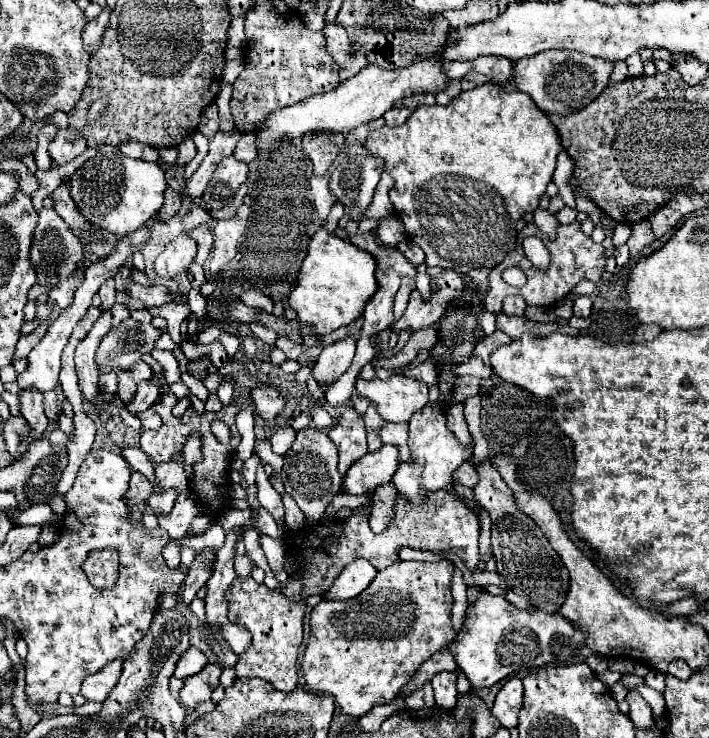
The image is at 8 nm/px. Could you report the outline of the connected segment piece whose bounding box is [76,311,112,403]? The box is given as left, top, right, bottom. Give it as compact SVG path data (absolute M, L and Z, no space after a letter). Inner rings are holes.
M102 311L100 319L94 323L92 331L86 335L84 341L78 343L76 347L76 371L78 371L78 385L80 391L86 399L94 399L100 395L98 389L98 371L96 371L96 361L94 361L94 353L102 341L102 337L110 331L110 321L112 321L112 313L110 311Z

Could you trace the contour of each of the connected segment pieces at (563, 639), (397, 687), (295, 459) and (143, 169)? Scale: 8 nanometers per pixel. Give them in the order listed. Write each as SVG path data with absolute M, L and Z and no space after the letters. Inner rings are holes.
M480 591L480 595L474 599L474 603L470 603L468 609L466 609L462 629L460 629L454 645L450 647L450 653L454 655L456 665L468 677L472 687L490 689L500 679L504 679L504 677L508 677L512 673L518 673L518 671L536 669L536 667L542 667L542 665L548 665L548 663L564 663L564 665L568 665L568 663L584 661L578 655L578 647L584 643L584 637L586 637L586 633L576 629L562 615L546 615L542 611L532 611L532 613L520 611L520 609L512 607L504 597L496 597L496 595L490 595L486 591Z
M400 561L378 571L370 587L358 597L348 601L320 601L310 613L312 631L302 659L306 685L316 693L332 695L342 711L354 719L366 715L374 705L386 705L396 699L418 667L456 637L452 629L452 571L454 565L450 561Z
M306 427L304 431L296 433L296 441L284 455L284 467L282 467L282 481L288 495L294 497L300 511L306 515L306 521L318 523L324 515L328 503L336 493L340 493L342 477L338 475L338 451L336 445L330 441L330 437L320 431Z
M120 153L96 155L88 159L70 179L70 195L78 211L94 225L116 235L128 235L140 229L164 205L166 177L158 163L132 159ZM104 159L104 171L100 171Z

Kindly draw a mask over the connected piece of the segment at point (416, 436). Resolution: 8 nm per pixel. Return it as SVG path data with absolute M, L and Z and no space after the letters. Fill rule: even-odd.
M438 399L434 405L428 405L420 413L412 415L410 419L410 439L408 439L412 461L402 463L394 475L394 485L400 495L404 495L412 505L418 505L426 491L444 489L444 485L452 483L452 473L460 463L472 459L474 447L464 447L452 431L446 427L446 413L444 413L444 399Z

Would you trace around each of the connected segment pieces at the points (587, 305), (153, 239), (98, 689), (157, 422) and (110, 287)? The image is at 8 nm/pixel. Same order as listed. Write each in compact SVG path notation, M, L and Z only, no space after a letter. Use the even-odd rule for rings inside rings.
M588 295L578 297L574 301L574 315L578 315L578 317L590 317L590 313L592 313L592 301L590 301L590 297Z
M183 197L180 211L176 214L176 217L172 217L166 225L160 225L155 223L150 229L150 237L148 237L148 243L142 247L142 255L144 255L144 261L146 261L146 273L150 273L150 269L154 269L156 272L156 257L164 251L164 247L170 243L170 239L174 239L176 235L184 233L182 229L182 219L188 214L189 208L192 207L192 199L186 199L189 197Z
M112 661L100 673L90 675L88 679L84 679L82 691L80 691L82 697L86 701L102 703L108 697L108 693L112 691L112 687L116 685L116 681L120 677L120 671L122 671L122 661Z
M148 409L144 415L140 413L140 421L142 421L142 429L160 429L162 427L162 419L154 409Z
M114 279L104 281L104 285L98 291L100 299L102 299L102 309L112 309L112 305L116 303L116 287L114 287Z

